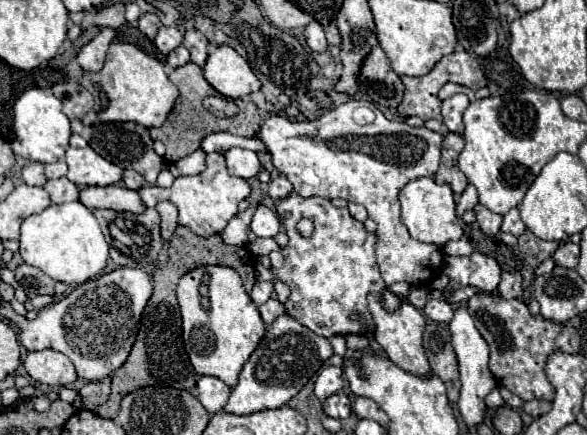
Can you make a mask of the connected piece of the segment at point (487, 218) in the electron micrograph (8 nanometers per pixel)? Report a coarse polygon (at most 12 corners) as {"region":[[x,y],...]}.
{"region":[[475,205],[477,223],[489,237],[499,235],[501,215]]}

